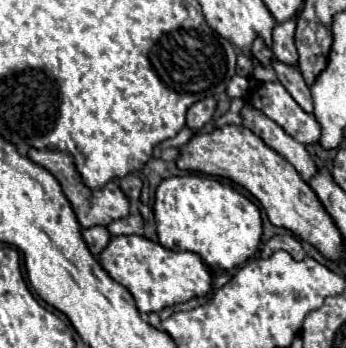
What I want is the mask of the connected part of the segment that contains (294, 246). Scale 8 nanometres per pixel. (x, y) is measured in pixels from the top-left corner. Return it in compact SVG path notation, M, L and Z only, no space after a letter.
M279 234L279 236L273 236L261 250L261 258L269 258L273 252L277 250L285 250L293 256L293 260L303 260L305 258L305 250L301 248L301 242L291 236L291 234Z

